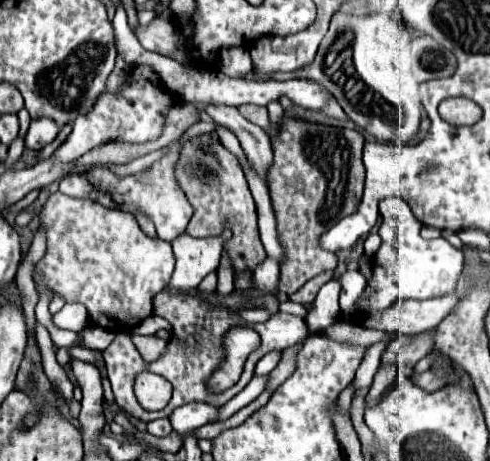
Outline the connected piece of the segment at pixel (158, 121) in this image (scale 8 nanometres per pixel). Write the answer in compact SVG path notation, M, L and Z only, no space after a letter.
M136 66L132 68L126 88L118 96L112 96L106 92L102 98L98 98L98 102L94 104L94 110L90 110L86 118L78 118L78 122L74 122L70 136L54 152L54 158L58 162L72 162L84 152L88 152L90 148L108 140L126 140L126 142L154 140L160 136L164 116L172 108L172 104L174 104L174 98L160 84L160 78L148 66Z

